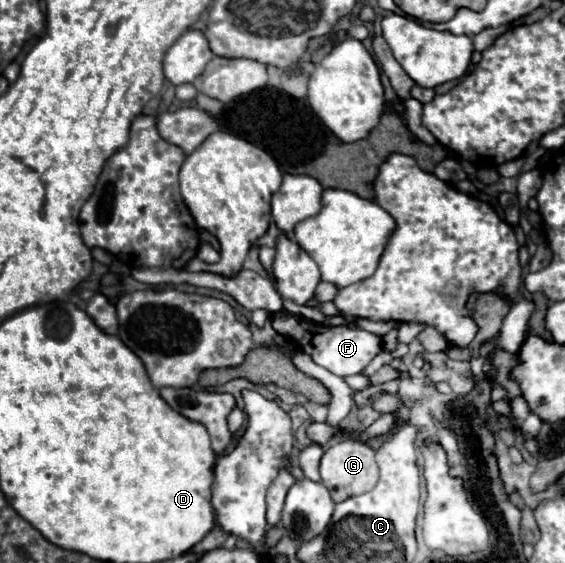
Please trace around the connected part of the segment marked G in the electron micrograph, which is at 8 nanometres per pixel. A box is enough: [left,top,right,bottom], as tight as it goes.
[321,440,377,502]

